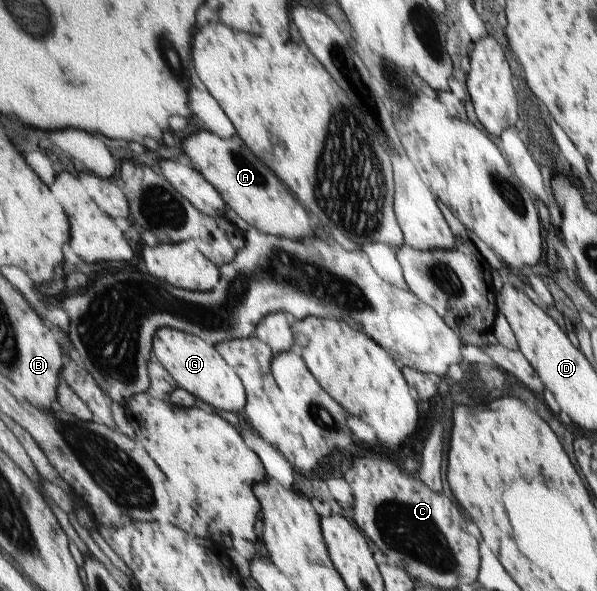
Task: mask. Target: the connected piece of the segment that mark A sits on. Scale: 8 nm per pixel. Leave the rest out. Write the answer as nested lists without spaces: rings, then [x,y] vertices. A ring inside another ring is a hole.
[[[194,128],[182,146],[194,160],[195,168],[222,193],[229,207],[254,228],[293,240],[312,237],[314,231],[306,209],[294,199],[288,187],[278,181],[272,168],[264,165],[255,151],[242,141],[240,135],[226,139],[217,133]]]

